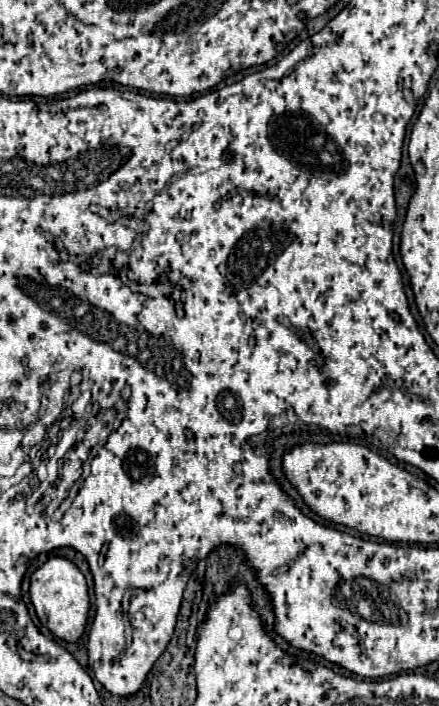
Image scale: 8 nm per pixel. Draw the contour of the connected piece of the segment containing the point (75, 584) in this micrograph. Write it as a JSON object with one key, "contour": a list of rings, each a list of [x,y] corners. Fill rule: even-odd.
{"contour":[[[59,556],[47,560],[41,568],[33,572],[29,594],[41,624],[47,626],[57,638],[67,642],[77,642],[81,638],[89,618],[89,592],[85,576],[73,562]]]}

